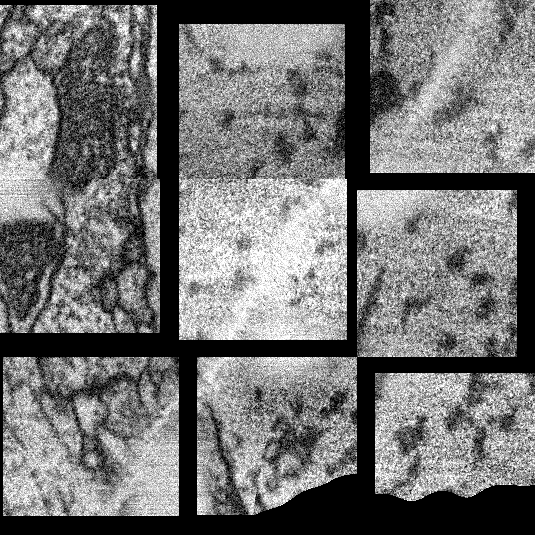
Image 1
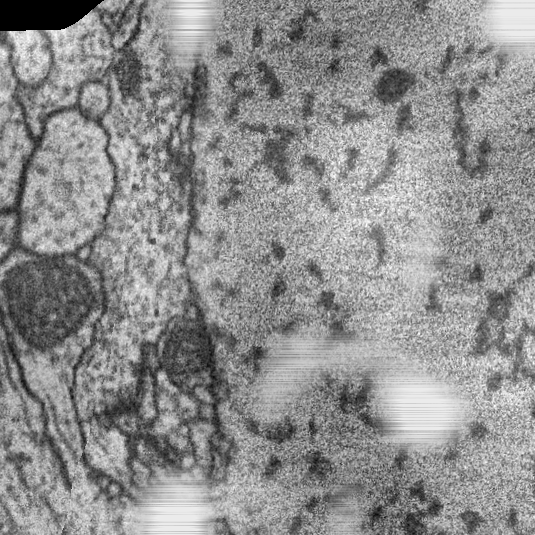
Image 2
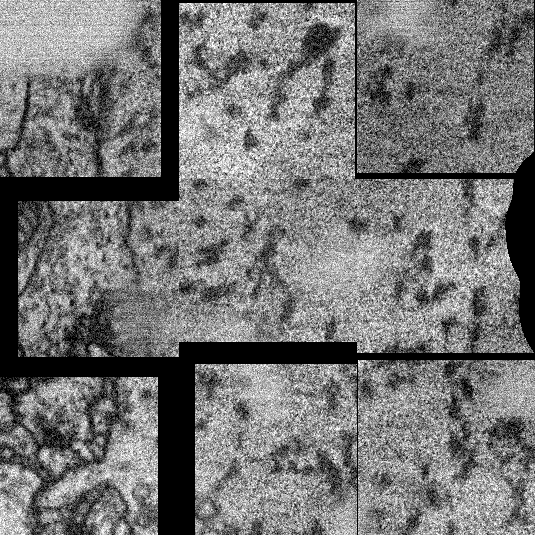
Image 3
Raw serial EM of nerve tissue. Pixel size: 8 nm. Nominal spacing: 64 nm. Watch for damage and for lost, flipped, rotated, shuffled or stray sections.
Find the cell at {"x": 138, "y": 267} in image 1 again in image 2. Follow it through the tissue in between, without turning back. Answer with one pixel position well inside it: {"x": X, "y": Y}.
{"x": 185, "y": 351}

